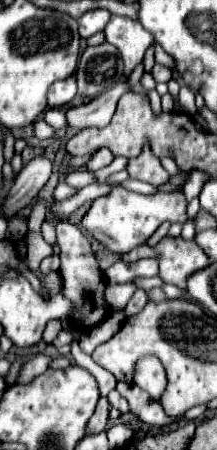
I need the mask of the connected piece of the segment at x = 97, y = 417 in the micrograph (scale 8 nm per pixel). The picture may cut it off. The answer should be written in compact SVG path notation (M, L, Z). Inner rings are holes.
M100 397L98 405L96 405L96 411L94 415L90 417L88 425L86 425L86 433L100 433L100 431L106 431L106 425L108 425L108 409L110 409L110 403L106 397Z

